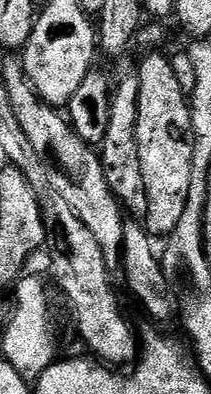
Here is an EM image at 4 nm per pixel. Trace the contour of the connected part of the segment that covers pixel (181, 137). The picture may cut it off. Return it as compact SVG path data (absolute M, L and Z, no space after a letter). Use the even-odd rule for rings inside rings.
M150 53L136 68L140 97L138 98L138 121L136 143L140 149L140 167L144 173L144 187L148 193L148 209L144 226L151 236L168 237L184 214L188 205L188 188L192 186L192 103L188 93L180 89L176 69L172 69L167 56Z

